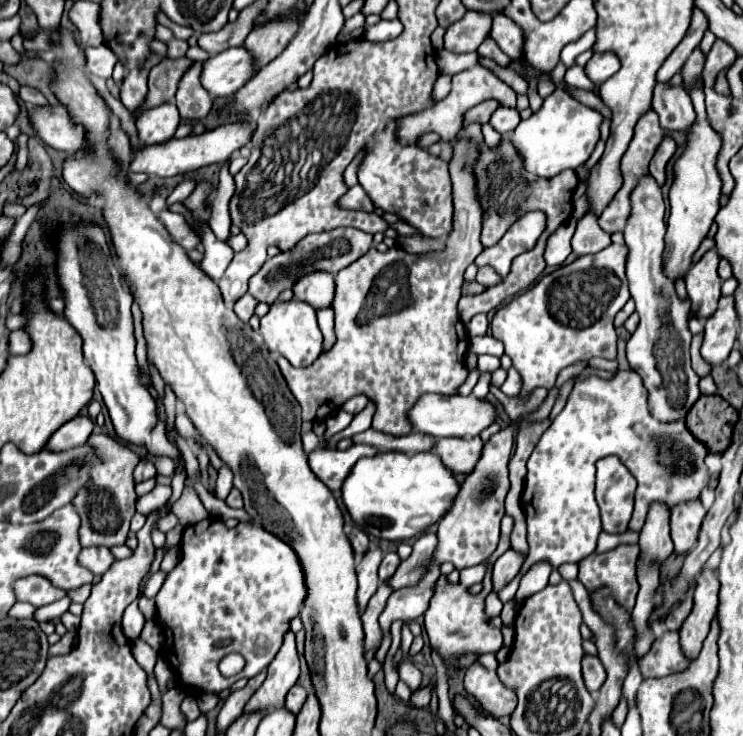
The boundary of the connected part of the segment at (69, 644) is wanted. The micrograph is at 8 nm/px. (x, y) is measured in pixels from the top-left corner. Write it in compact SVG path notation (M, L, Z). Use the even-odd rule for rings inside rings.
M67 632L60 641L49 647L49 655L66 655L71 652L77 642L77 633Z

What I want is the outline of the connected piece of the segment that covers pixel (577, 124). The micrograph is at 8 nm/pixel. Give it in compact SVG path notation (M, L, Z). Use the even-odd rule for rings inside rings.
M554 90L536 114L516 126L510 138L516 150L522 154L528 172L542 178L552 178L566 168L576 170L590 158L600 140L602 120L604 118L600 112L570 98L564 90Z

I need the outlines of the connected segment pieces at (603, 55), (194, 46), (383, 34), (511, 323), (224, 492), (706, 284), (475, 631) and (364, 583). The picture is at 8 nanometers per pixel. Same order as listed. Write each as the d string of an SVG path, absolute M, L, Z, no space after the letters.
M596 52L588 64L586 64L586 74L590 80L594 80L596 84L606 82L610 76L614 76L614 72L620 68L620 60L618 56L612 56L612 52Z
M195 34L188 40L189 48L186 52L186 56L192 61L205 62L209 58L209 54L198 46L198 37L199 34Z
M380 20L378 24L366 28L366 38L372 42L384 42L396 38L400 32L402 32L400 20Z
M610 244L608 248L600 250L598 254L588 254L576 258L572 264L558 268L556 272L542 276L530 290L512 298L508 304L500 306L490 322L492 336L504 342L504 352L512 358L512 366L522 374L524 386L522 396L530 390L542 386L552 388L562 368L578 362L590 360L594 356L602 356L608 360L616 358L616 330L614 330L614 316L622 310L622 306L630 300L628 278L626 278L626 260L628 260L628 246L626 244Z
M222 466L220 470L218 470L218 480L216 480L216 488L214 488L214 492L216 492L216 498L226 498L228 494L230 494L230 490L234 488L234 484L232 484L232 470L228 468L228 466Z
M708 250L698 264L686 272L686 290L692 300L692 312L698 318L708 318L716 312L720 298L720 276L718 276L720 256L716 250Z
M506 514L504 520L501 521L501 534L496 552L487 558L485 562L488 564L488 574L482 580L483 589L479 594L470 594L468 588L464 588L460 582L454 584L448 580L446 574L440 574L440 578L436 580L436 588L432 594L432 600L428 604L428 610L424 612L424 628L428 632L430 638L430 648L434 652L440 654L444 668L446 668L446 676L452 678L458 674L460 670L460 658L466 654L488 654L488 652L498 652L504 642L502 642L502 630L496 628L490 622L490 616L484 612L484 598L492 591L492 567L494 560L499 558L510 547L510 535L514 528L514 518Z
M370 548L360 564L356 566L356 572L358 572L358 608L364 610L368 600L372 598L372 594L376 592L378 584L380 584L380 578L378 578L378 566L380 566L380 560L384 558L382 550L380 548Z

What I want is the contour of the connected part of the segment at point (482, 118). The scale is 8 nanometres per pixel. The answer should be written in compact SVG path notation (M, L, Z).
M486 100L474 108L470 108L466 114L464 114L464 128L472 122L478 122L478 124L486 124L492 116L492 112L498 108L500 104L496 100Z

